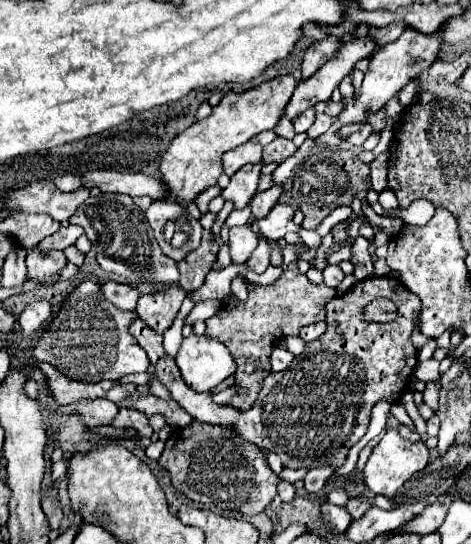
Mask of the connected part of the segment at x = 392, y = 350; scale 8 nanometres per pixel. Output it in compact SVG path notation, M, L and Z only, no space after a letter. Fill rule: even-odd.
M368 277L358 281L346 293L336 295L326 305L326 313L328 327L324 335L306 343L304 353L294 357L284 371L270 371L256 403L248 411L240 411L232 405L218 405L214 403L212 393L192 391L184 383L174 359L164 353L162 335L152 333L152 329L140 319L132 321L130 333L148 353L158 379L172 393L172 399L196 421L224 425L238 431L244 441L276 453L284 467L332 467L338 471L348 459L350 445L364 437L374 403L382 397L392 399L394 393L400 395L414 375L418 351L410 343L410 333L414 329L414 319L420 313L420 299L416 299L416 295L394 277ZM374 297L388 297L396 303L396 321L382 325L360 319L360 311Z

